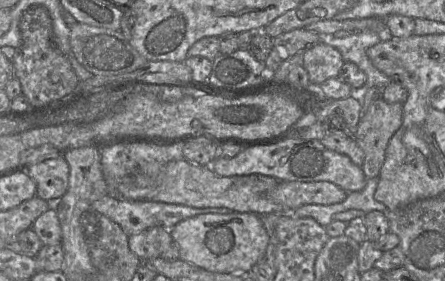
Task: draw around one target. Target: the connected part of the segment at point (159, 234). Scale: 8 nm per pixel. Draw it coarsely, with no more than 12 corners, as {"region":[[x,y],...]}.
{"region":[[160,226],[128,236],[141,261],[159,257],[172,242]]}

